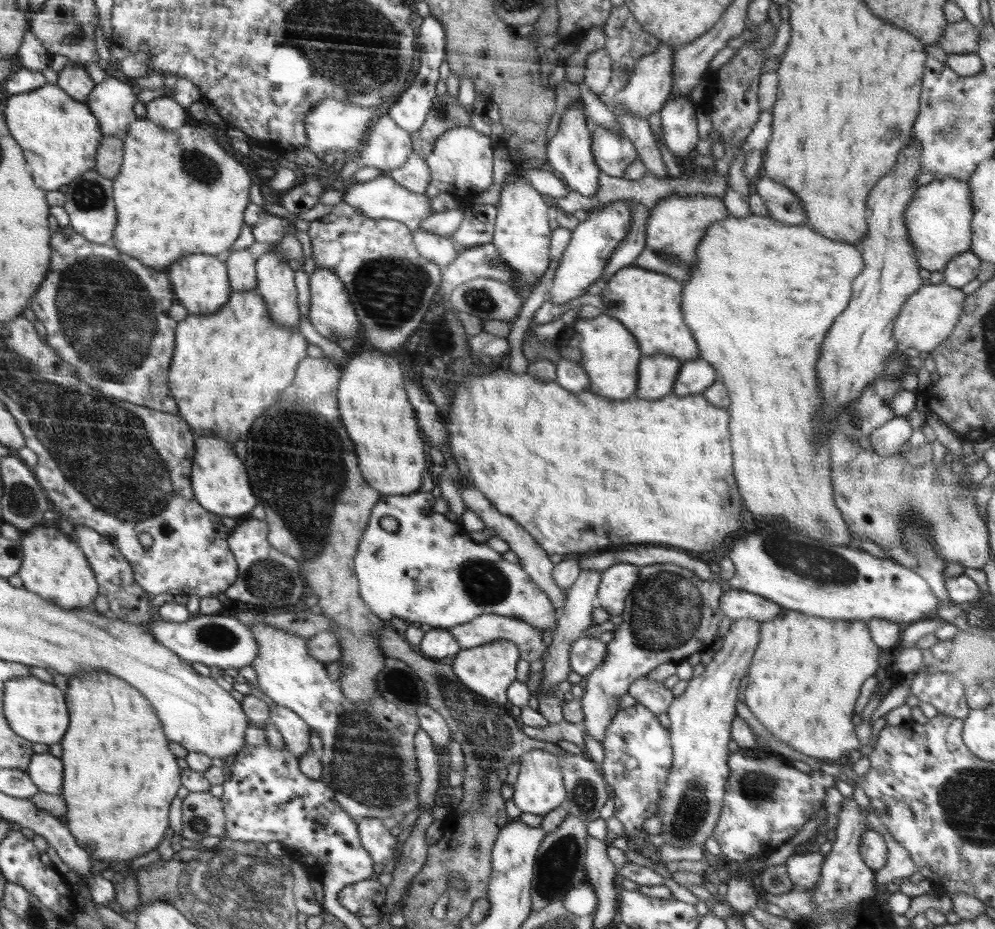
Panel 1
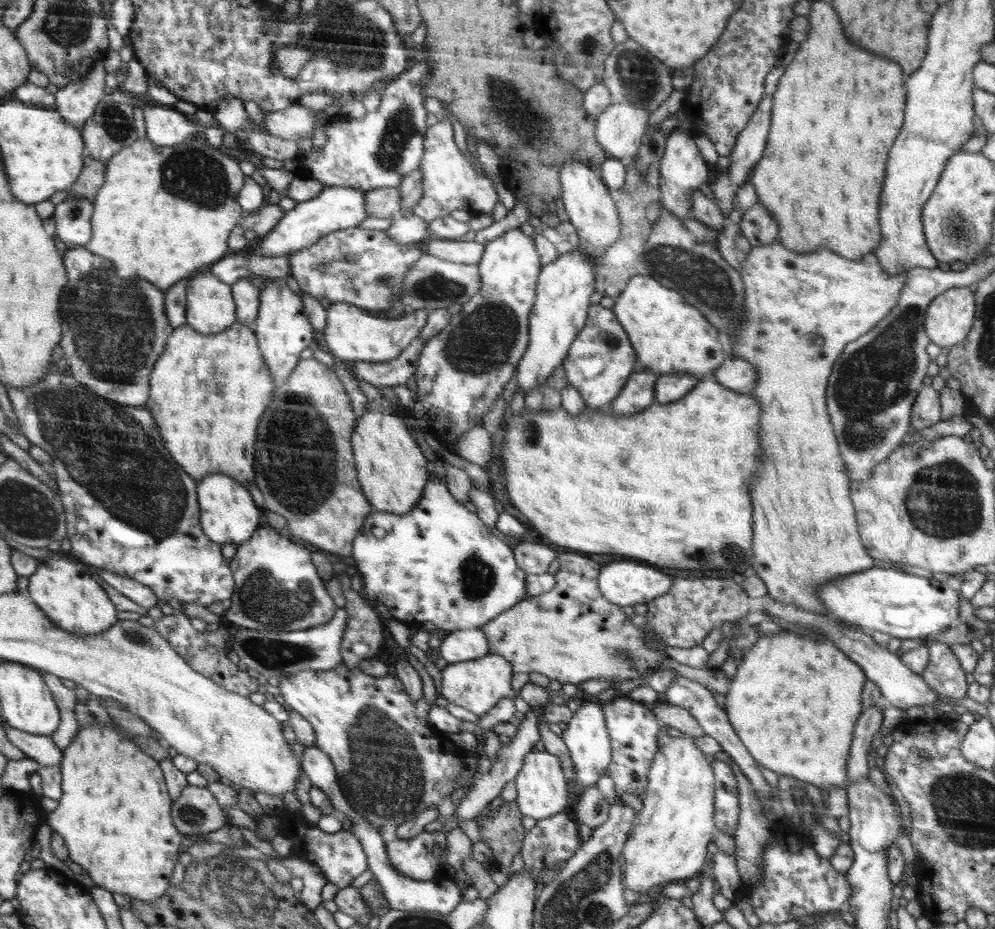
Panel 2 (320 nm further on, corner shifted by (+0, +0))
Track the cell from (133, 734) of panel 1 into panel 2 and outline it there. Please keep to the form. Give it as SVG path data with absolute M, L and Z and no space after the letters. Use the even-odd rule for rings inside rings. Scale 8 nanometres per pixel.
M97 722L97 724L81 726L73 743L63 750L62 762L59 767L63 794L58 800L58 808L56 808L54 812L47 814L46 823L50 826L52 832L62 836L72 862L80 865L82 869L86 871L86 874L94 880L96 887L104 888L114 894L128 894L132 899L154 904L168 888L168 880L170 880L170 876L172 876L172 868L174 868L174 864L178 862L180 844L184 844L182 838L185 838L184 834L180 834L180 832L176 830L176 824L172 824L173 799L172 796L169 795L168 784L165 782L165 775L161 770L159 761L152 755L148 755L145 751L142 751L140 746L138 746L132 738L121 734L121 731L117 730L116 727Z

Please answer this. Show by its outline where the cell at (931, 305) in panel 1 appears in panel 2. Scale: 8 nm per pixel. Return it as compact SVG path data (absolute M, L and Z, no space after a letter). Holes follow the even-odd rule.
M968 287L948 289L927 307L926 336L941 348L961 344L972 329L974 313L975 292Z

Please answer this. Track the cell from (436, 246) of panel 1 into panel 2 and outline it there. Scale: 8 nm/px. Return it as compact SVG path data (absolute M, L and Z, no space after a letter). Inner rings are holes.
M429 238L426 254L445 261L477 264L482 258L485 244L476 241L458 241L458 239Z

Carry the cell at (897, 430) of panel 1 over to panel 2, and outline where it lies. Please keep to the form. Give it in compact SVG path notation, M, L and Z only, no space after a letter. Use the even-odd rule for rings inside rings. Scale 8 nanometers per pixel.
M922 387L911 412L911 426L921 432L940 420L939 392L933 387Z

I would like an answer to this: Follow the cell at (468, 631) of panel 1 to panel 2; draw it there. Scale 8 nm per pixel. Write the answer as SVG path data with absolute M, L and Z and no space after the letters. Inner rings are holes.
M560 553L558 556L560 570L554 575L556 586L547 593L534 596L505 610L500 616L493 618L480 627L489 639L489 646L494 654L504 655L513 665L513 674L518 672L540 672L550 680L558 680L562 685L566 682L578 684L592 681L594 678L617 678L618 681L632 680L644 674L648 668L664 662L665 656L660 651L648 647L644 641L645 633L636 627L620 606L610 602L598 590L600 564L576 553ZM621 652L627 652L625 659Z

